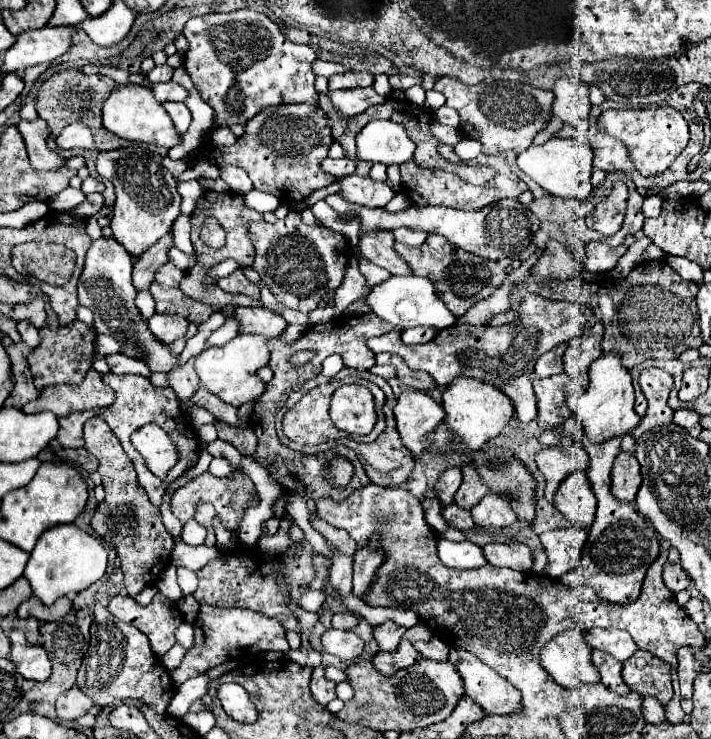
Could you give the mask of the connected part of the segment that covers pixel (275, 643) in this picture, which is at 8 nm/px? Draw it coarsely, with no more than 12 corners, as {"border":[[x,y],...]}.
{"border":[[201,605],[175,685],[255,651],[285,653],[285,627]]}

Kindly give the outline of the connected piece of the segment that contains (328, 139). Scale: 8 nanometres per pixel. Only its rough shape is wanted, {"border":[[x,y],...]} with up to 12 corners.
{"border":[[319,105],[267,107],[235,145],[205,155],[243,167],[281,202],[335,179]]}

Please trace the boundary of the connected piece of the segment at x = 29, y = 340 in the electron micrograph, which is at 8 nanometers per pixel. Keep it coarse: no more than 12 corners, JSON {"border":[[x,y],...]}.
{"border":[[19,321],[23,343],[29,349],[39,345],[41,335],[29,321]]}

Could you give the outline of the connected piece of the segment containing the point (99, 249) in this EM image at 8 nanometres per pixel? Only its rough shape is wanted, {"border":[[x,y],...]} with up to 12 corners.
{"border":[[115,239],[93,241],[79,303],[101,313],[97,333],[131,343],[123,355],[169,373],[179,355],[135,307],[133,259]]}

